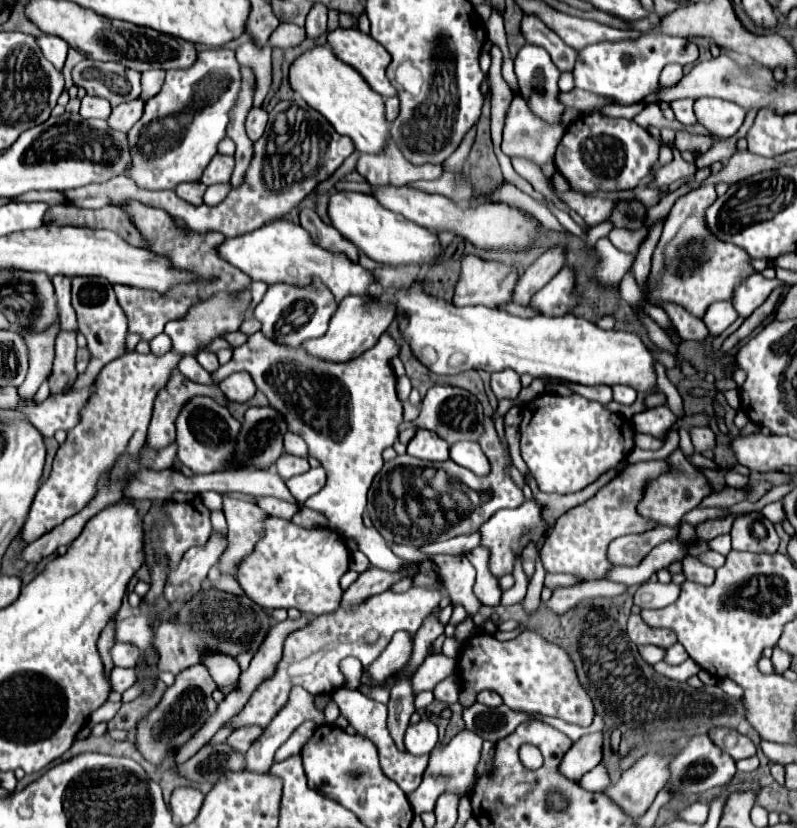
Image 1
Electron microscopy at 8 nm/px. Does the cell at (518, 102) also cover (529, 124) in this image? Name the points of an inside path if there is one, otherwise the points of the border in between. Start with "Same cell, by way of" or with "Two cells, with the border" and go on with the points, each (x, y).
Same cell, by way of (524, 113)

